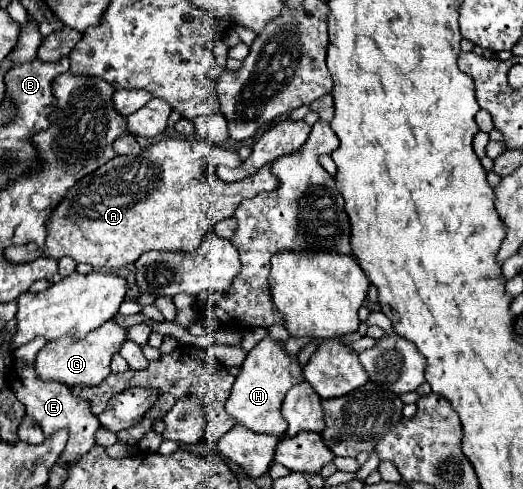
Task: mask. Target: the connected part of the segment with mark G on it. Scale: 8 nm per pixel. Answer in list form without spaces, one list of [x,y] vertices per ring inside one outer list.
[[[109,319],[103,323],[99,329],[87,333],[83,339],[75,339],[73,335],[65,335],[63,339],[55,339],[47,343],[37,359],[35,359],[35,369],[41,379],[55,379],[61,381],[69,387],[73,385],[97,385],[109,375],[109,363],[115,353],[123,347],[127,341],[127,327],[115,323],[115,319]]]

